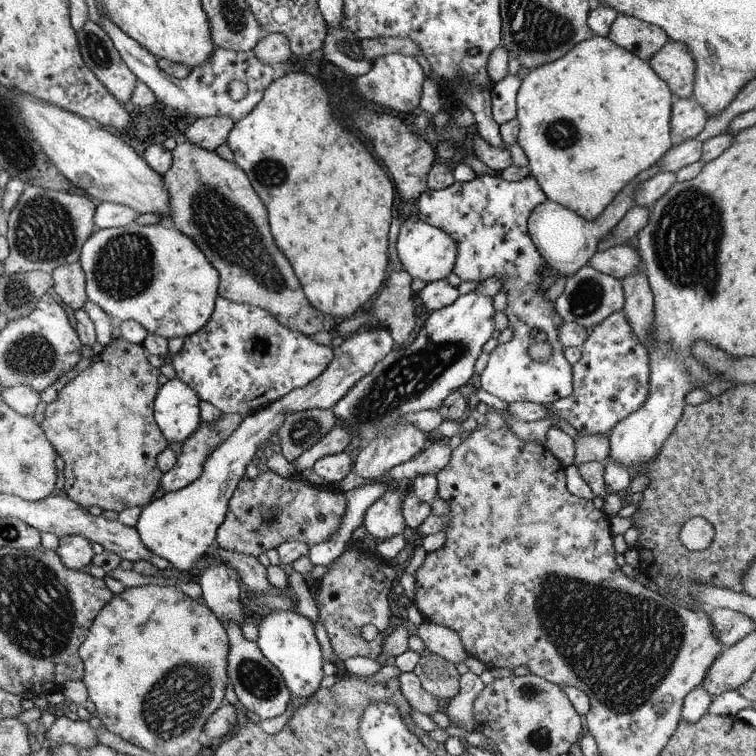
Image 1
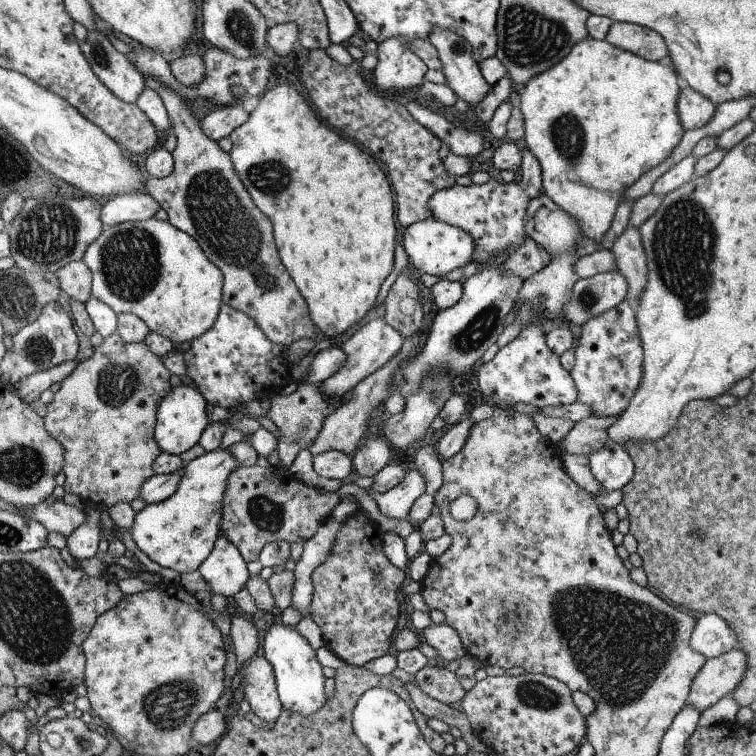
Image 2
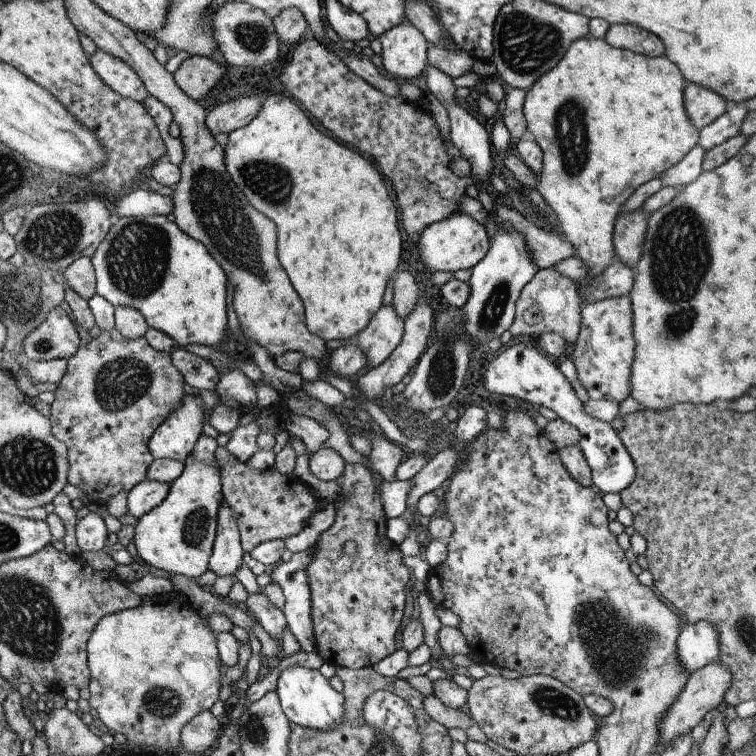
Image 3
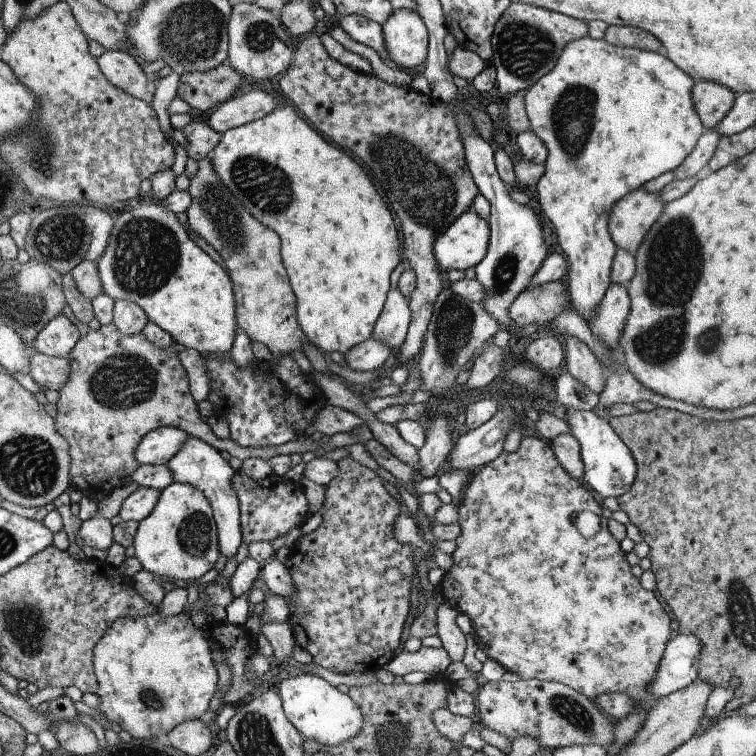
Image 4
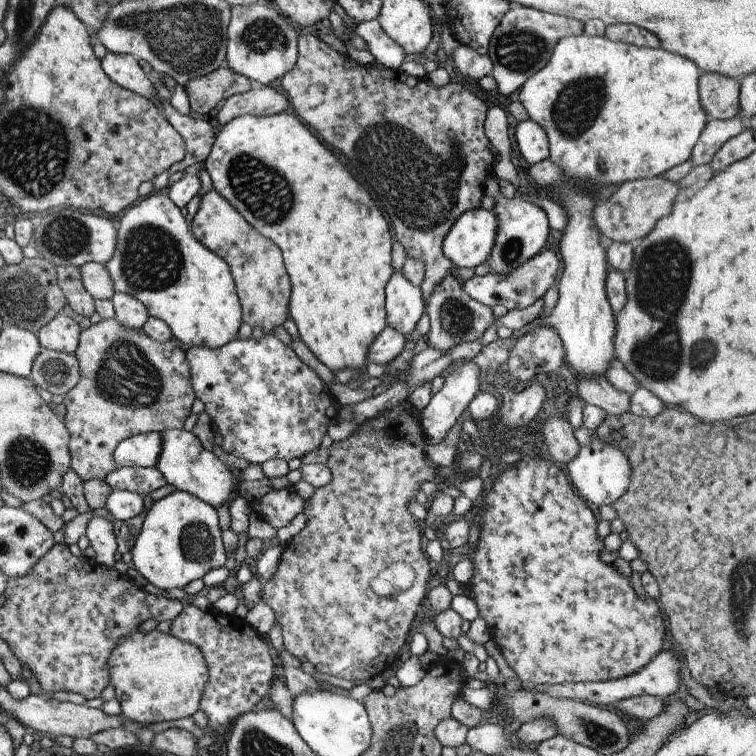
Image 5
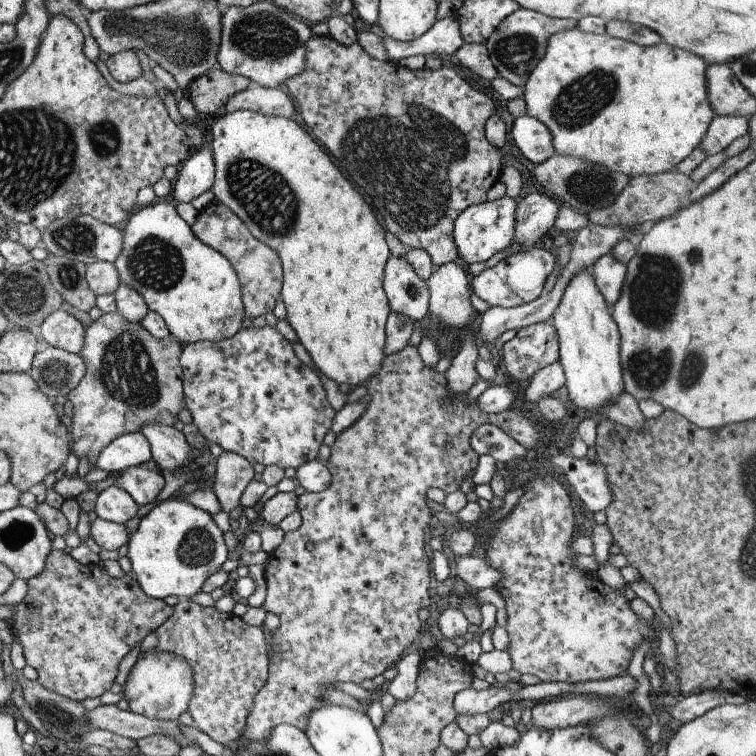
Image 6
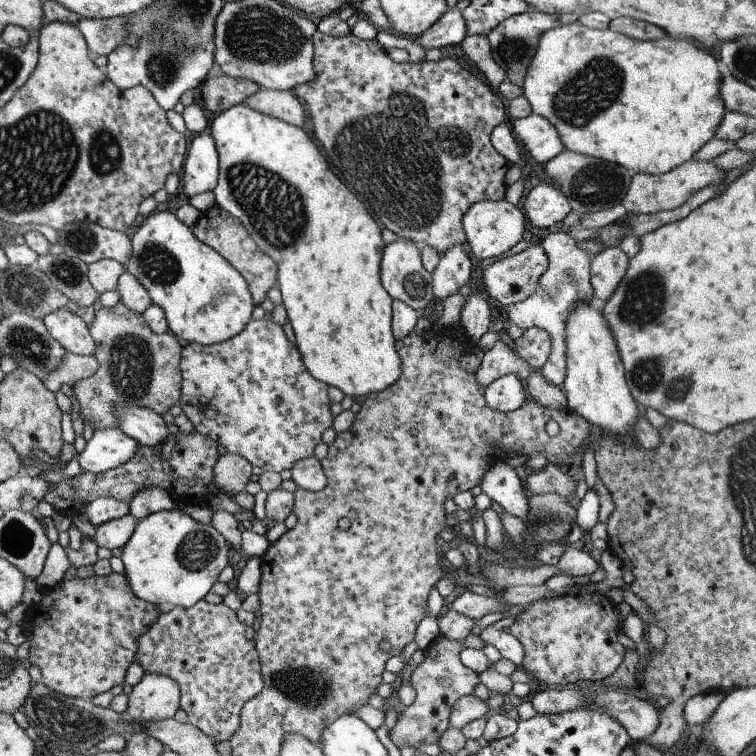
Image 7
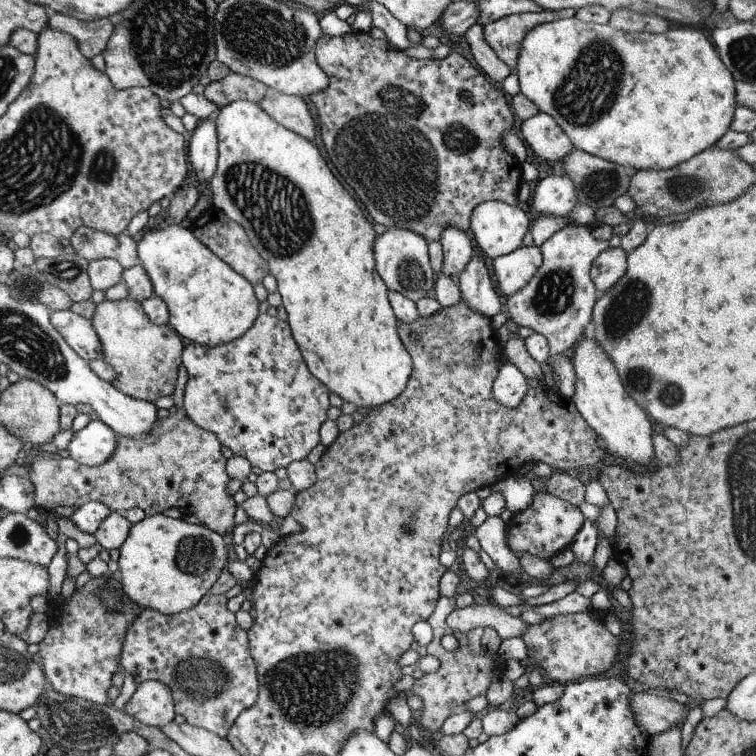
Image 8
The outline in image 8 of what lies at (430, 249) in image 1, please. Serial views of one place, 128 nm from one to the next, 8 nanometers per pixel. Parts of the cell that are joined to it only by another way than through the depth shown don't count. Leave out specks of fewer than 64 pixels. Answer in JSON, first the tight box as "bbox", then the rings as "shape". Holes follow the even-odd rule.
{"bbox":[469,200,529,259],"shape":[[[495,200],[475,206],[469,222],[475,244],[491,259],[519,248],[529,228],[523,210]]]}

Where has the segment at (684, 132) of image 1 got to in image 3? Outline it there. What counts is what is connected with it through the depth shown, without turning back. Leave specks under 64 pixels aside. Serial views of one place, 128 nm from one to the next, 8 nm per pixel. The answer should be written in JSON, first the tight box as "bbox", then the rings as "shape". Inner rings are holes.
{"bbox":[682,83,729,130],"shape":[[[693,83],[685,86],[682,95],[685,114],[697,130],[722,115],[729,105],[722,96]]]}

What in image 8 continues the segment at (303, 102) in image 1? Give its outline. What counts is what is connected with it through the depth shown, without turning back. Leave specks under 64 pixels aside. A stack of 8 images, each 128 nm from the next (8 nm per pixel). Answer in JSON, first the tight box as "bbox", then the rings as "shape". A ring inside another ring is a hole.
{"bbox":[204,99,413,409],"shape":[[[242,99],[225,104],[225,106],[219,108],[219,114],[214,122],[217,138],[217,161],[215,174],[211,176],[211,180],[206,183],[204,189],[209,192],[214,208],[218,209],[224,216],[227,216],[229,220],[233,220],[233,222],[241,226],[255,252],[259,252],[259,256],[269,264],[268,274],[277,281],[277,294],[281,298],[285,313],[287,313],[286,322],[289,326],[290,334],[309,374],[320,384],[323,384],[327,388],[328,393],[336,394],[343,402],[351,403],[355,408],[371,409],[383,406],[387,402],[393,402],[405,390],[413,367],[411,358],[403,349],[396,334],[397,321],[387,300],[387,288],[383,285],[374,268],[371,246],[373,246],[376,234],[373,232],[371,224],[365,220],[365,216],[359,210],[359,206],[355,204],[355,200],[341,188],[337,178],[329,172],[329,168],[327,168],[325,160],[321,158],[319,150],[309,140],[305,140],[299,134],[293,134],[291,130],[285,130],[283,126],[275,123],[259,108],[258,104]]]}

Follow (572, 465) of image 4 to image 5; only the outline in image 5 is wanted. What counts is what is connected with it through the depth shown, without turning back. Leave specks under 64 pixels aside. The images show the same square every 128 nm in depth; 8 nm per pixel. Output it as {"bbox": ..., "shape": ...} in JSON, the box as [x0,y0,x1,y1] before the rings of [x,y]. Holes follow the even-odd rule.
{"bbox":[542,417,578,464],"shape":[[[550,417],[542,427],[542,435],[553,461],[567,464],[575,458],[578,445],[566,420]]]}

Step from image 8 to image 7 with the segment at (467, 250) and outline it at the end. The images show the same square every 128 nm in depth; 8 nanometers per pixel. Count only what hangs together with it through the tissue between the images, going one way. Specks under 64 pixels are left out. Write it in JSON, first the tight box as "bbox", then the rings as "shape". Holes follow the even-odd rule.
{"bbox":[431,245,471,303],"shape":[[[461,245],[452,246],[440,256],[437,266],[431,273],[432,303],[440,303],[448,296],[457,293],[465,284],[469,284],[471,276],[471,260]]]}

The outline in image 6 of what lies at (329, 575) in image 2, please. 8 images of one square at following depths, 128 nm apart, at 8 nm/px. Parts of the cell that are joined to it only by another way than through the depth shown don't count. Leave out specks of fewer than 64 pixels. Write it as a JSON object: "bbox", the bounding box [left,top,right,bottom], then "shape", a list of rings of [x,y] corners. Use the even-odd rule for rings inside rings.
{"bbox":[237,345,553,750],"shape":[[[405,345],[399,352],[385,355],[382,358],[378,371],[371,375],[364,383],[369,393],[369,402],[366,404],[366,409],[363,414],[351,425],[349,428],[342,430],[336,434],[336,438],[332,446],[330,447],[330,455],[324,462],[327,470],[330,474],[329,486],[318,493],[307,493],[298,496],[296,500],[296,510],[301,516],[300,526],[292,532],[285,533],[279,546],[275,550],[268,553],[267,560],[265,562],[264,580],[266,583],[266,595],[261,607],[266,612],[275,614],[279,619],[279,628],[273,633],[266,632],[267,643],[269,646],[269,662],[268,662],[268,675],[265,684],[259,689],[259,692],[255,694],[251,710],[247,715],[244,730],[237,740],[237,750],[242,749],[247,743],[266,741],[266,738],[270,735],[270,730],[274,726],[280,724],[288,724],[298,729],[304,730],[306,725],[308,714],[311,709],[319,708],[321,705],[325,705],[320,698],[324,695],[327,689],[334,688],[333,682],[337,681],[352,681],[361,682],[365,678],[370,680],[382,674],[384,670],[387,670],[389,666],[394,665],[401,656],[404,648],[407,648],[419,632],[419,618],[417,612],[421,608],[427,607],[429,604],[429,597],[432,591],[428,587],[431,584],[432,573],[430,565],[430,555],[428,547],[423,542],[423,528],[425,526],[436,525],[434,519],[431,516],[430,509],[425,505],[425,491],[428,488],[439,488],[444,493],[452,493],[459,489],[461,479],[464,476],[470,476],[473,474],[471,470],[475,470],[476,462],[478,461],[478,454],[475,454],[469,446],[469,436],[478,427],[484,424],[495,425],[503,432],[512,436],[515,442],[518,442],[523,448],[532,451],[536,449],[536,452],[543,454],[546,445],[538,445],[548,443],[547,439],[543,436],[552,436],[553,426],[548,426],[550,433],[547,431],[538,433],[533,424],[521,416],[519,410],[511,409],[505,410],[501,413],[484,413],[478,409],[478,406],[470,403],[468,408],[465,408],[463,400],[466,397],[451,397],[447,392],[446,380],[442,374],[438,374],[434,367],[427,368],[423,365],[419,354],[415,347]],[[450,398],[449,403],[443,403],[442,400]],[[454,400],[454,401],[453,401]],[[540,436],[539,442],[536,440]],[[445,448],[445,450],[443,450]]]}

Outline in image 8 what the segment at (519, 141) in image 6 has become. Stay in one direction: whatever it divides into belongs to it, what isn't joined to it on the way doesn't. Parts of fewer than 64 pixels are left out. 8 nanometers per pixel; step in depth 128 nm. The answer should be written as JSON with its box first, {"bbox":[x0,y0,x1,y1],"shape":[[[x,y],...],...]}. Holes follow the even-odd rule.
{"bbox":[518,113,573,162],"shape":[[[537,113],[518,125],[523,142],[544,162],[561,161],[573,150],[569,138],[547,114]]]}

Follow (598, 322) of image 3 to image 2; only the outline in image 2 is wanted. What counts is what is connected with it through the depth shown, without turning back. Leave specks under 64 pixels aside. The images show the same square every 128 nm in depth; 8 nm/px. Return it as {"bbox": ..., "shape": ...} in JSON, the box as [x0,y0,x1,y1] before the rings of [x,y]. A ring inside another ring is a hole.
{"bbox":[568,300,642,417],"shape":[[[623,300],[613,309],[582,324],[581,334],[574,348],[574,359],[575,362],[568,373],[577,391],[575,402],[587,405],[593,417],[618,417],[627,408],[629,399],[634,395],[642,377],[642,346],[633,307]]]}

